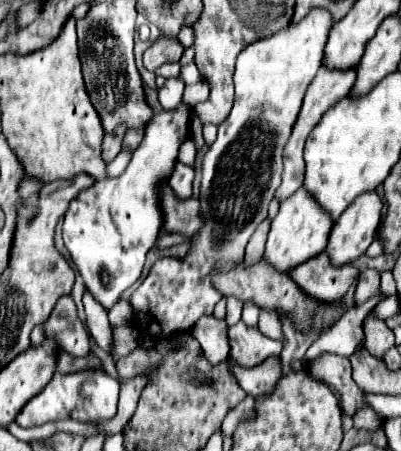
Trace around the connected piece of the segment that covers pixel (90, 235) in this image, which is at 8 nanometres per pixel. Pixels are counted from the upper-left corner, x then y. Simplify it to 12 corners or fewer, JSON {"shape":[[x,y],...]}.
{"shape":[[191,108],[161,110],[127,170],[71,200],[65,248],[111,310],[163,228]]}

